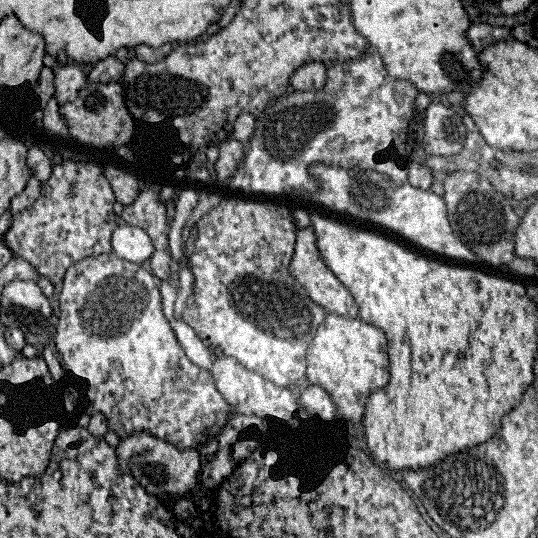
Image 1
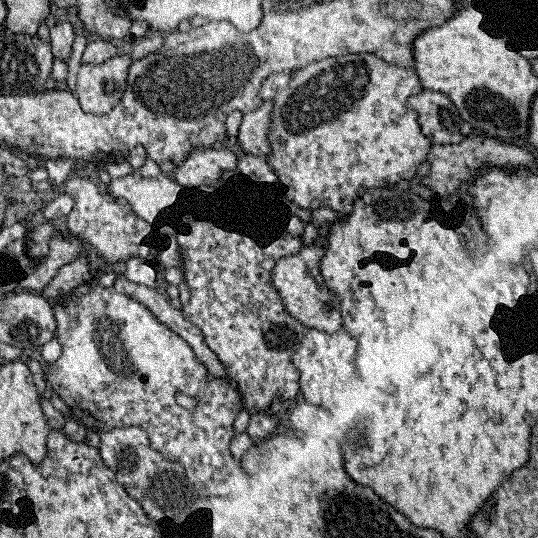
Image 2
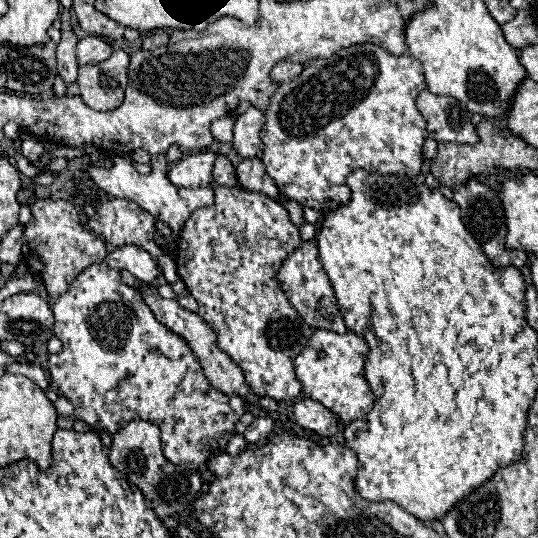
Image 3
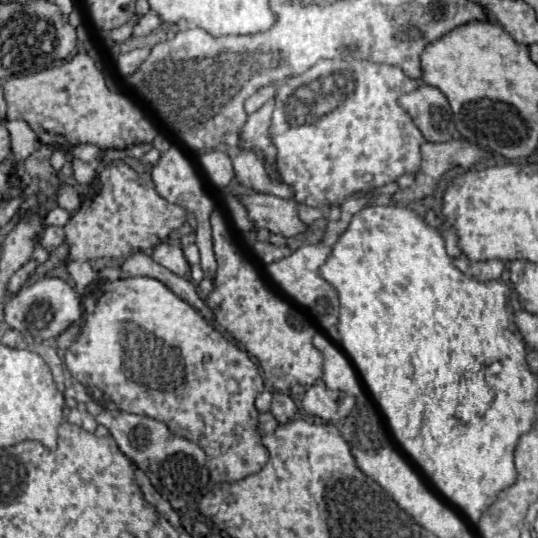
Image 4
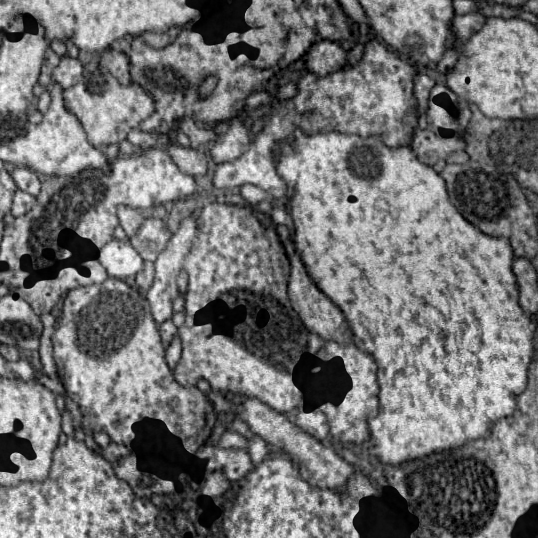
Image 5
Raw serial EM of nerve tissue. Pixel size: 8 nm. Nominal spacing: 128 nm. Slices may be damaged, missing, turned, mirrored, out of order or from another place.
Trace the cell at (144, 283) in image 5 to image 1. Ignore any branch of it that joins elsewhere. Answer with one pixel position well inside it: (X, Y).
(161, 263)

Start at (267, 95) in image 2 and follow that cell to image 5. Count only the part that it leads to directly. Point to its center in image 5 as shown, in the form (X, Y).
(325, 57)

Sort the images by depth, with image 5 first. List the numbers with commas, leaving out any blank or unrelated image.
5, 1, 3, 2, 4

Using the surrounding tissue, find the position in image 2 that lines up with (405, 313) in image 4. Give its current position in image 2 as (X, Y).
(415, 310)

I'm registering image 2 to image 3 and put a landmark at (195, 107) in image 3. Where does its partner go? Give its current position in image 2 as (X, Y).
(190, 111)

